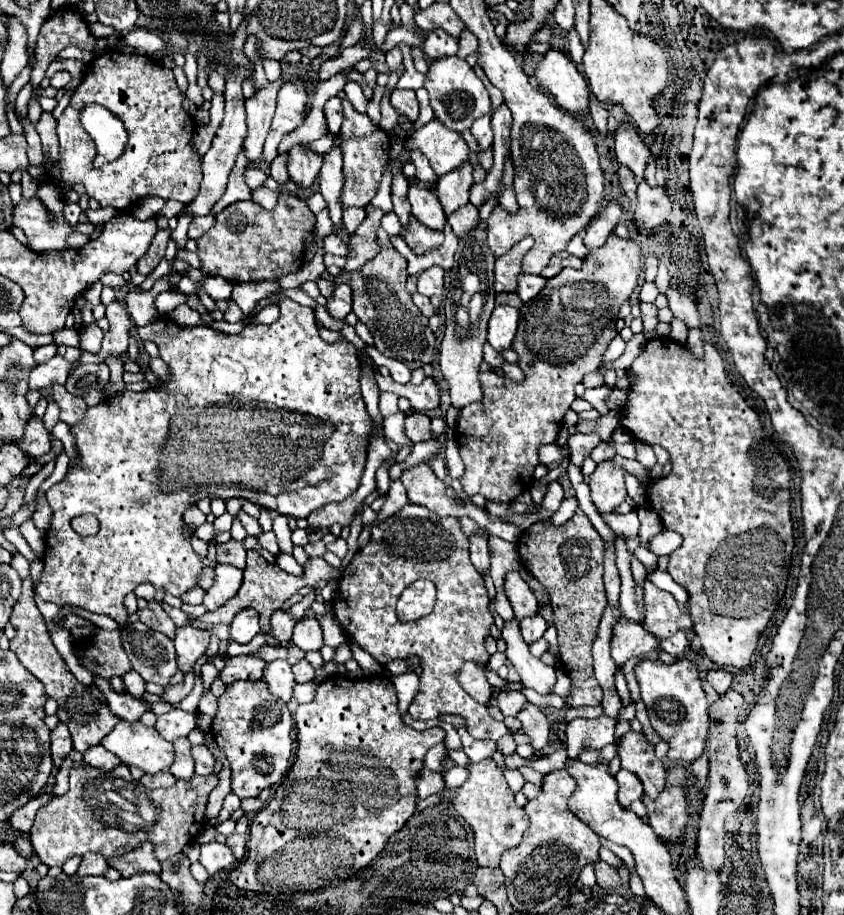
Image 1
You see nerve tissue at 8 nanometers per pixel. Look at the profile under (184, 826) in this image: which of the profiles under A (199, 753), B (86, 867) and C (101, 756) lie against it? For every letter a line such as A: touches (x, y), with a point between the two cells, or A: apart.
A: touches (203, 775)
B: touches (96, 853)
C: touches (99, 767)

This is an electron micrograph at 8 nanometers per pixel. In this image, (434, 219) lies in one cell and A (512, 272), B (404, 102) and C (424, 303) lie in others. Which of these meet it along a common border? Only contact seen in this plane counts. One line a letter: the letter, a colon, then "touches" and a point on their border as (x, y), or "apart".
A: apart
B: apart
C: apart

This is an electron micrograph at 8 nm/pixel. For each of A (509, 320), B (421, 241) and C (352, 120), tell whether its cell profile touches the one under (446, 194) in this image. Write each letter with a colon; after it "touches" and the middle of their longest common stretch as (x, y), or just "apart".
A: apart
B: apart
C: apart

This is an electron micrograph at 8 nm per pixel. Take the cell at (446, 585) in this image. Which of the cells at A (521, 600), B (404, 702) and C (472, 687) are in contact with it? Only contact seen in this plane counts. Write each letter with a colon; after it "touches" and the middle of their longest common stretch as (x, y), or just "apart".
A: apart
B: touches (416, 694)
C: touches (463, 688)

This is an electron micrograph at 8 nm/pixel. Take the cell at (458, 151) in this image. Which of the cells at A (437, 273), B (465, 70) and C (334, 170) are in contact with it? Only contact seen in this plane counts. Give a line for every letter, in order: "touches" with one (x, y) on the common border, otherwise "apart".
A: apart
B: touches (447, 126)
C: apart

